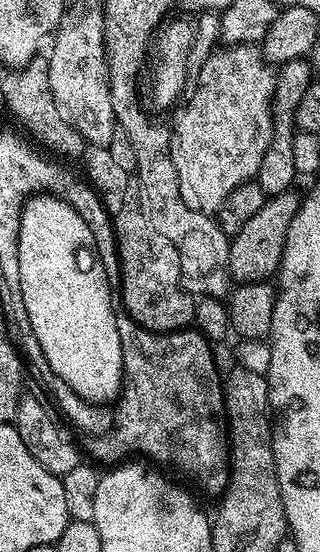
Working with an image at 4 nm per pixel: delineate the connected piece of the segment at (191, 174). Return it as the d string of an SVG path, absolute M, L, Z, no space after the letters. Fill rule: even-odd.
M233 45L231 47L220 47L209 55L205 65L198 75L196 85L191 86L188 102L184 105L184 110L176 117L176 126L171 126L172 134L172 162L174 163L174 171L178 173L178 187L182 195L182 203L186 203L186 207L190 207L199 213L207 213L209 215L219 214L220 208L226 203L226 199L234 192L239 185L245 185L247 181L255 178L258 167L262 163L262 155L266 155L266 151L272 142L272 96L276 90L276 73L273 66L264 60L264 54L256 45Z

